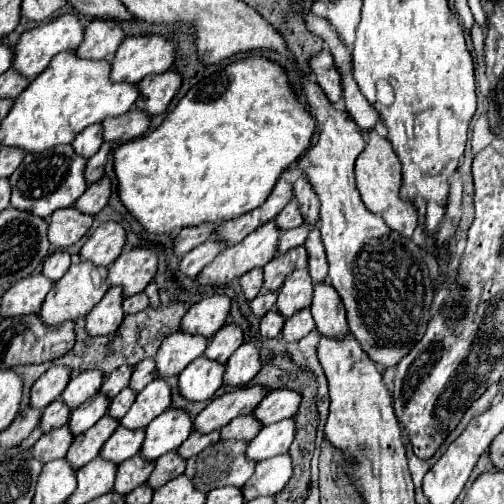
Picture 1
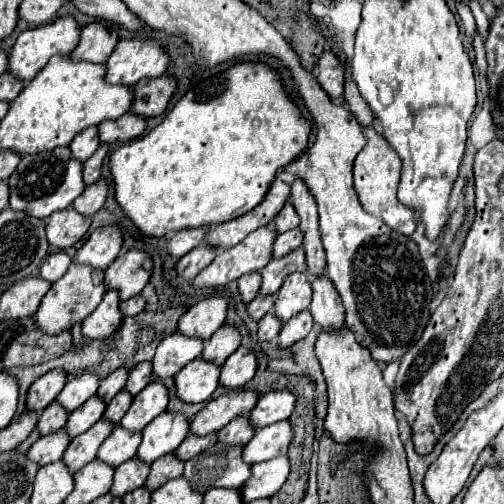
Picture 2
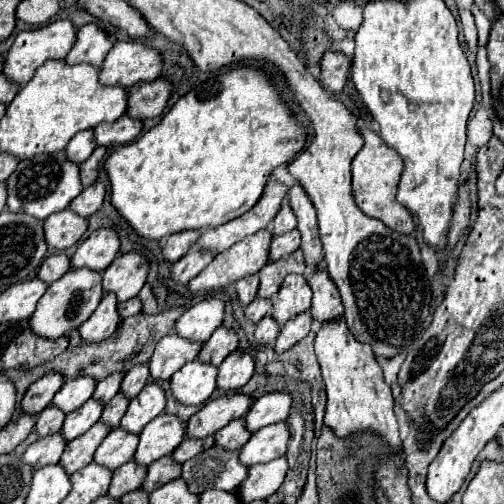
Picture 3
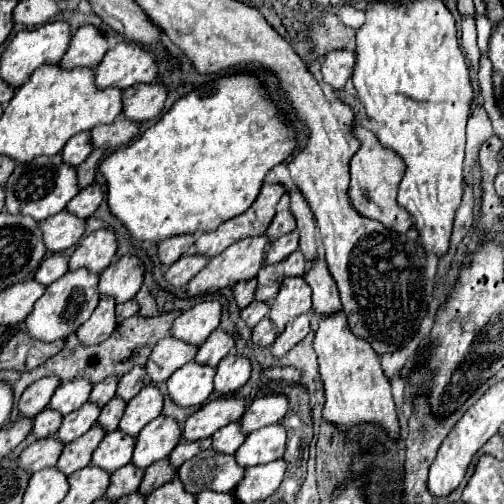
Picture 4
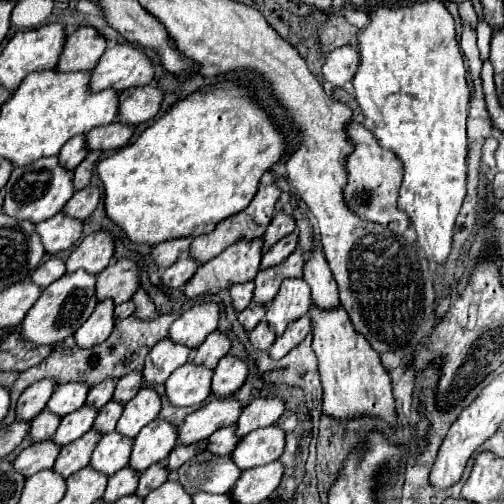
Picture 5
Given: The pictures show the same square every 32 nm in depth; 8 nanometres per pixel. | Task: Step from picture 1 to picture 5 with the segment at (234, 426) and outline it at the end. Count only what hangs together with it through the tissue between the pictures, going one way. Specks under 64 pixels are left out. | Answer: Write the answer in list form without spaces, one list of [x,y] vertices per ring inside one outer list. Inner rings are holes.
[[[226,426],[226,428],[220,428],[216,430],[210,438],[208,438],[208,446],[206,450],[214,452],[214,454],[220,454],[220,456],[228,456],[232,450],[234,450],[234,444],[238,442],[240,438],[234,434],[234,426]]]

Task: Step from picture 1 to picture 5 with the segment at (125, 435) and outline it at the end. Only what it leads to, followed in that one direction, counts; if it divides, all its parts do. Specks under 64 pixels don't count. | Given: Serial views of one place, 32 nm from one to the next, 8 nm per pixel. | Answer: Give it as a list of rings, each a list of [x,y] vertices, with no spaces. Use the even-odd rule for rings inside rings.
[[[118,432],[106,434],[100,438],[92,454],[90,468],[96,468],[104,476],[112,476],[116,470],[128,464],[130,452],[132,452],[132,440],[128,440],[126,436],[120,436]]]

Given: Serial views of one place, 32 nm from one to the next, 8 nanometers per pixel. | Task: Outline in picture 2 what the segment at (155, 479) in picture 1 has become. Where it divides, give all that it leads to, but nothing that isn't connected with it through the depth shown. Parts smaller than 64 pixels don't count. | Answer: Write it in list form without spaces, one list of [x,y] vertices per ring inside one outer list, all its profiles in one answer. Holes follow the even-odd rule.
[[[166,454],[162,458],[158,458],[152,466],[150,466],[150,474],[146,478],[146,488],[150,492],[154,492],[156,488],[164,486],[168,480],[182,476],[182,462],[174,456],[174,454]]]

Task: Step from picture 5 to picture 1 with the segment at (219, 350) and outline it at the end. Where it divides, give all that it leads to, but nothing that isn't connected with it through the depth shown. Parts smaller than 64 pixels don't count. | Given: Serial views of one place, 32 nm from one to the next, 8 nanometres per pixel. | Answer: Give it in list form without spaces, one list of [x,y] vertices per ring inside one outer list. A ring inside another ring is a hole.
[[[226,324],[222,326],[208,342],[204,356],[210,360],[216,360],[220,364],[226,364],[226,360],[238,350],[242,344],[242,330],[236,324]]]

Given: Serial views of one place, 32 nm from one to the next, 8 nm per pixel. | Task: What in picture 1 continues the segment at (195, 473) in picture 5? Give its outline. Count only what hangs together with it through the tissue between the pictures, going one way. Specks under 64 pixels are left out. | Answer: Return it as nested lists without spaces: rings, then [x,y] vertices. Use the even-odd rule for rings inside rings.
[[[216,442],[200,454],[192,456],[186,464],[186,476],[200,492],[210,492],[220,486],[242,488],[254,474],[254,462],[244,458],[246,442]]]

